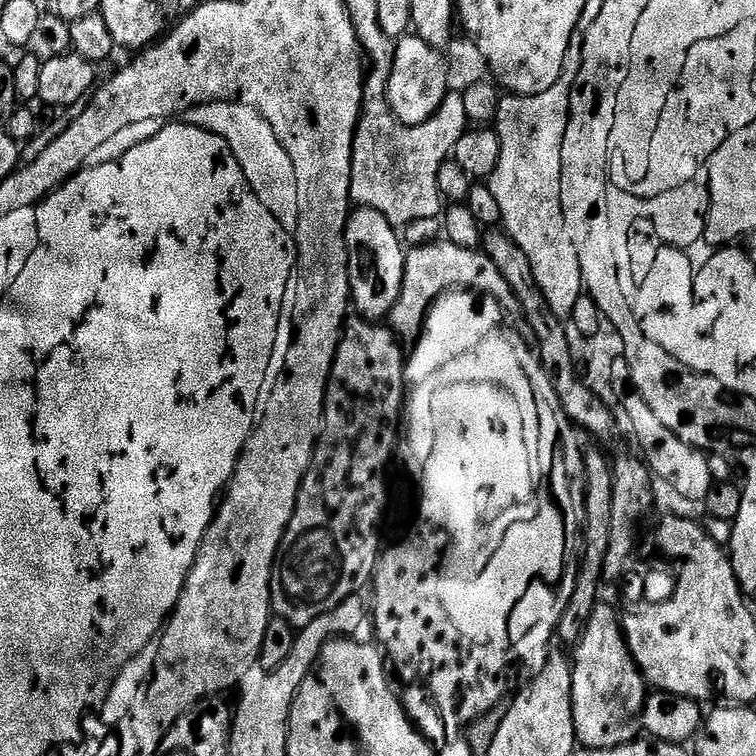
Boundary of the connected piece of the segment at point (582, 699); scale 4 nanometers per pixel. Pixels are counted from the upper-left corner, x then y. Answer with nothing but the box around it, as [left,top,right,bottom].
[571,602,648,749]

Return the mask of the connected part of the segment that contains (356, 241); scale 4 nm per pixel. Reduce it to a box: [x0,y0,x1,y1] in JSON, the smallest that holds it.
[344,207,406,321]

